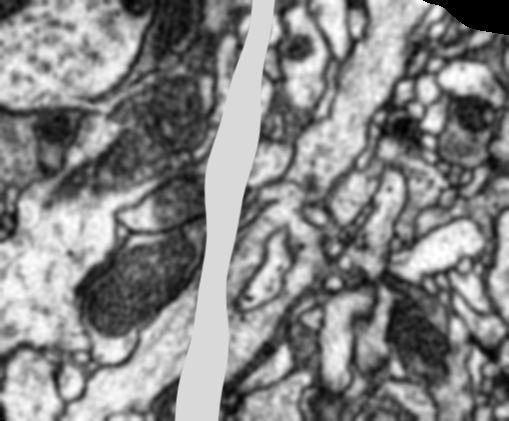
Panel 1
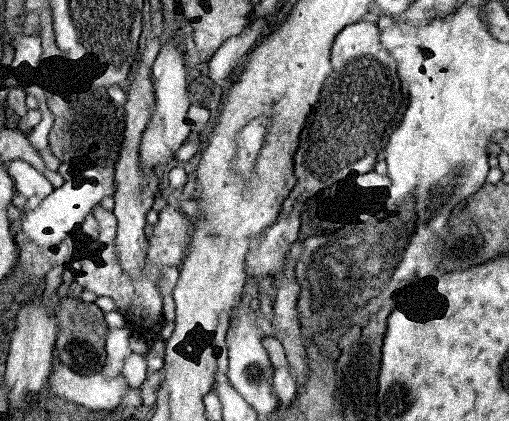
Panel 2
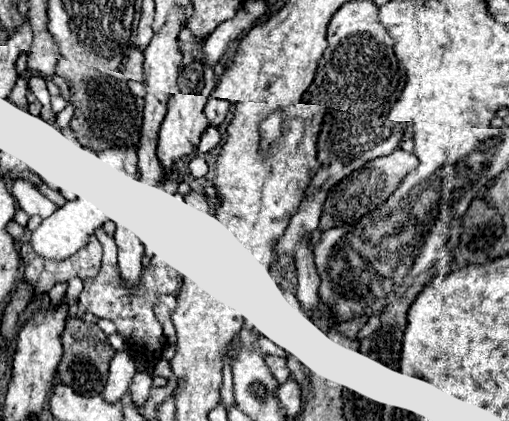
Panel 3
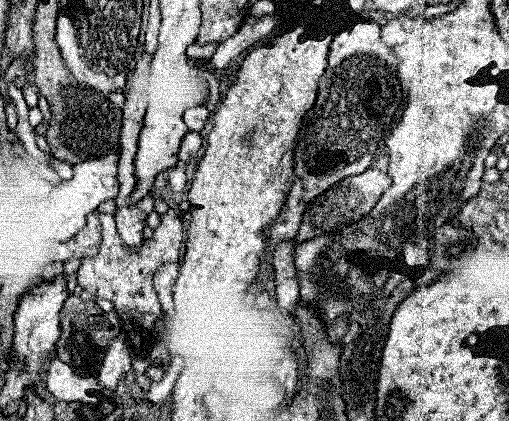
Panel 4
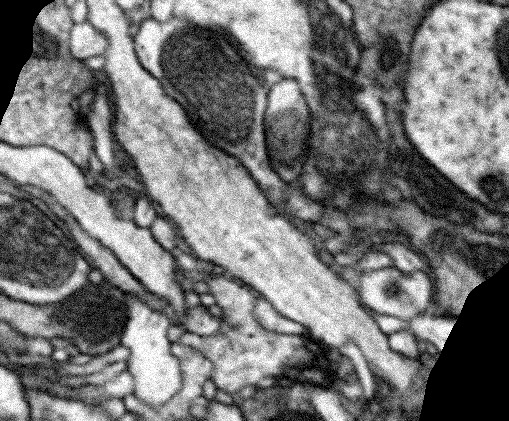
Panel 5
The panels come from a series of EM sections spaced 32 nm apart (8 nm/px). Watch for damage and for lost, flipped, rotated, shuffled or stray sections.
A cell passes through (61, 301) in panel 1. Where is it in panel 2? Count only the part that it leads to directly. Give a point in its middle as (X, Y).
(465, 85)

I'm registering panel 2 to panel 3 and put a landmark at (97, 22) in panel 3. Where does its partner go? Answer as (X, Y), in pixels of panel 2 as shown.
(104, 35)

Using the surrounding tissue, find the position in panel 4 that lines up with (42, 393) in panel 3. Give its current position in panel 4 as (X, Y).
(41, 370)

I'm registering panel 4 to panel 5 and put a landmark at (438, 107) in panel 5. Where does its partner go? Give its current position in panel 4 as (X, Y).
(439, 319)

